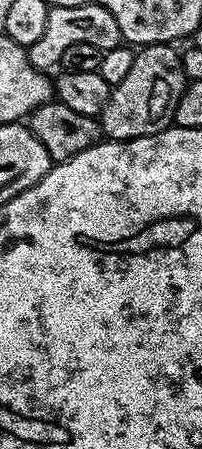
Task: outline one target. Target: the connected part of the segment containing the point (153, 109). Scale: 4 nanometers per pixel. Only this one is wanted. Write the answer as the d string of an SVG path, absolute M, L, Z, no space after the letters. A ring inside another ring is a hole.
M150 43L141 46L136 51L134 65L130 73L123 81L118 81L118 85L113 87L106 105L100 110L98 116L100 120L101 132L109 140L123 141L125 139L137 139L153 135L159 131L164 131L173 126L174 120L172 114L178 105L178 97L182 97L186 86L182 61L180 60L180 51L175 46L166 43Z

